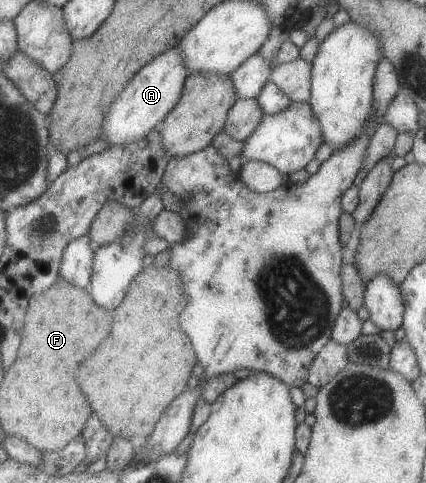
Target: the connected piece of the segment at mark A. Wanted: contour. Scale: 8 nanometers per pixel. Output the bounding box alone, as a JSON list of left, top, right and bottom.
[102,46,188,148]

